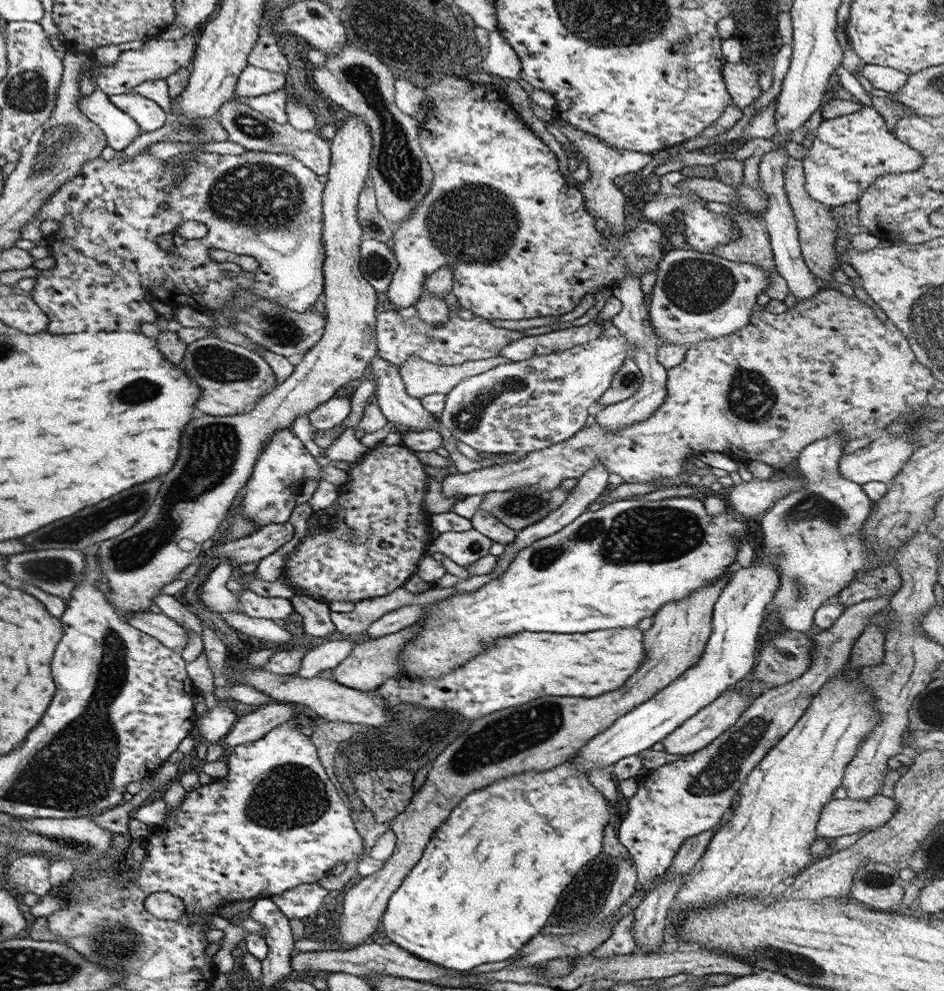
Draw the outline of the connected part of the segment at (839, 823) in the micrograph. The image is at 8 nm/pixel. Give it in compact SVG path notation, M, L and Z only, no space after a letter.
M881 791L868 800L832 798L822 807L816 834L834 840L838 836L856 834L866 828L878 828L892 818L896 807L898 802Z

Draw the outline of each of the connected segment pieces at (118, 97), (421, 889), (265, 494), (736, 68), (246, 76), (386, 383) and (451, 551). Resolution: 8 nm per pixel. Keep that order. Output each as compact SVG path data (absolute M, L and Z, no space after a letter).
M131 91L124 94L112 94L109 99L136 120L140 126L140 134L154 132L165 126L168 116L153 100Z
M571 761L558 764L550 770L542 772L526 772L516 776L506 776L499 782L492 782L490 786L482 790L474 790L460 804L450 812L450 816L442 822L442 826L434 832L428 846L426 846L422 858L414 865L414 868L403 878L398 890L389 898L387 907L382 915L382 928L384 934L392 940L392 943L406 953L412 954L430 962L432 965L450 970L470 972L478 966L502 962L518 955L534 936L539 935L539 930L546 926L554 906L560 898L560 894L574 878L574 874L592 858L596 858L603 851L603 836L606 823L614 819L612 811L615 808L588 780L586 774L578 772L578 768Z
M282 427L282 429L278 429L266 441L264 450L258 456L252 475L244 487L246 494L244 494L242 502L242 513L259 527L288 522L292 510L296 506L294 496L300 493L304 481L312 477L320 477L320 483L330 482L338 488L343 486L345 480L347 480L346 472L338 470L338 468L328 465L321 470L292 428Z
M726 62L721 70L724 84L739 109L750 106L762 94L758 84L760 76L749 65Z
M247 64L238 77L235 96L246 99L270 94L270 92L276 92L278 88L283 88L286 80L286 75L280 72L272 72L272 70Z
M374 356L366 375L376 383L375 398L390 422L397 422L403 430L436 430L438 419L422 406L421 400L409 396L399 367L380 356Z
M474 528L468 532L444 532L430 542L429 552L442 552L450 560L466 568L489 553L494 544L491 538L483 536Z

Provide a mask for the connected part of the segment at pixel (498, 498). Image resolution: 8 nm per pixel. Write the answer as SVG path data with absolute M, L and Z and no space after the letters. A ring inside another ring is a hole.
M575 482L559 487L555 490L542 491L535 487L486 493L484 502L478 509L488 513L517 532L546 518L550 511L562 505L567 494L575 488Z

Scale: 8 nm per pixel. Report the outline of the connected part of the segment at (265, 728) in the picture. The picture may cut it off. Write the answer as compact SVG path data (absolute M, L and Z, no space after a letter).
M267 703L262 704L258 709L248 715L237 719L235 725L232 725L230 733L224 738L224 750L227 747L256 742L264 736L267 736L276 726L280 726L286 720L298 712L296 703Z

